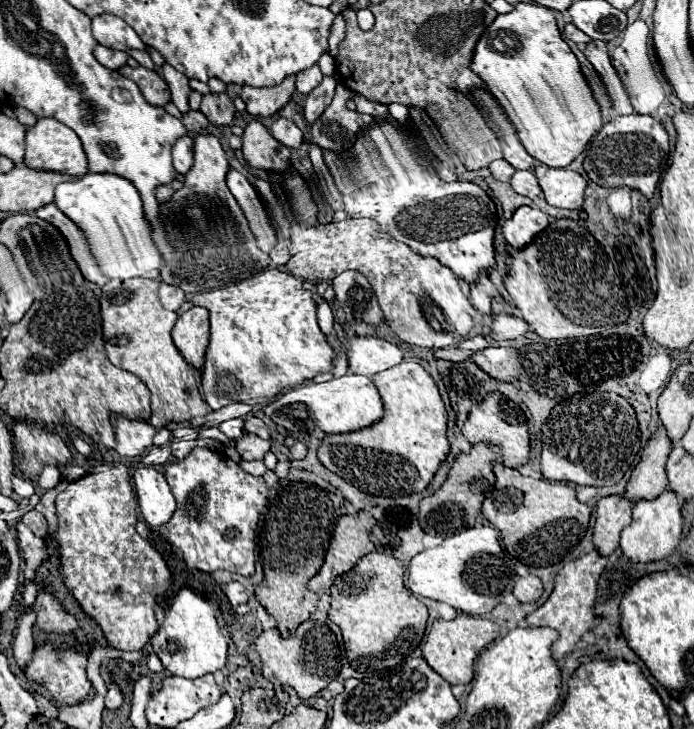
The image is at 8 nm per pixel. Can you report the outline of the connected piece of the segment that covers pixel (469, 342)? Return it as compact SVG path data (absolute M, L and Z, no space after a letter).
M477 335L472 338L462 339L458 346L463 349L470 350L472 352L481 351L490 346L494 346L497 342L502 341L494 341L492 338L488 340L483 335Z

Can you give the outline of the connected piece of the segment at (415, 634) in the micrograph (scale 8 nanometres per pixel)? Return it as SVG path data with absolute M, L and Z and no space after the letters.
M390 550L364 555L350 573L334 581L328 617L342 629L352 669L374 671L402 663L422 641L428 621L426 605L404 587L404 571Z

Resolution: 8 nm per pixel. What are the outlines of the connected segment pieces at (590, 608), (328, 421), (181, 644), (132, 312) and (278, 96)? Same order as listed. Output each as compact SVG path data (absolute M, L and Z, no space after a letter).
M594 549L586 555L582 555L580 559L566 563L556 575L554 591L548 597L548 601L526 617L528 625L532 625L532 627L544 627L546 625L546 627L552 627L560 633L560 639L552 645L554 659L562 659L568 653L572 653L576 643L580 641L580 637L588 629L592 629L592 623L596 617L594 615L594 603L596 603L596 595L598 595L598 579L606 569L606 561L608 561L608 557L602 557L598 553L598 549Z
M348 373L326 383L308 383L290 389L264 405L262 411L278 427L284 427L292 433L312 433L314 429L320 429L324 433L350 433L370 427L382 417L382 399L372 379Z
M181 589L173 598L172 605L166 610L164 623L150 639L150 643L162 665L178 677L194 679L206 673L214 673L222 669L228 659L228 641L220 633L212 607L190 589Z
M110 279L102 287L100 315L104 329L104 351L112 365L134 373L150 389L152 413L148 423L158 431L168 423L188 421L198 415L206 415L210 407L198 393L192 377L192 367L184 361L176 345L172 343L170 331L178 319L174 311L166 311L158 299L160 281L154 279Z
M286 77L282 85L270 89L256 89L256 87L242 87L240 99L246 103L246 111L254 117L270 117L276 115L292 97L296 77Z

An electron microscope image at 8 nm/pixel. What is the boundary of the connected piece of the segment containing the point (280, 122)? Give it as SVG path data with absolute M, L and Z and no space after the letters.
M278 117L272 123L270 133L274 139L278 139L282 145L286 145L290 149L298 149L302 143L302 131L290 119L284 119L284 117Z

